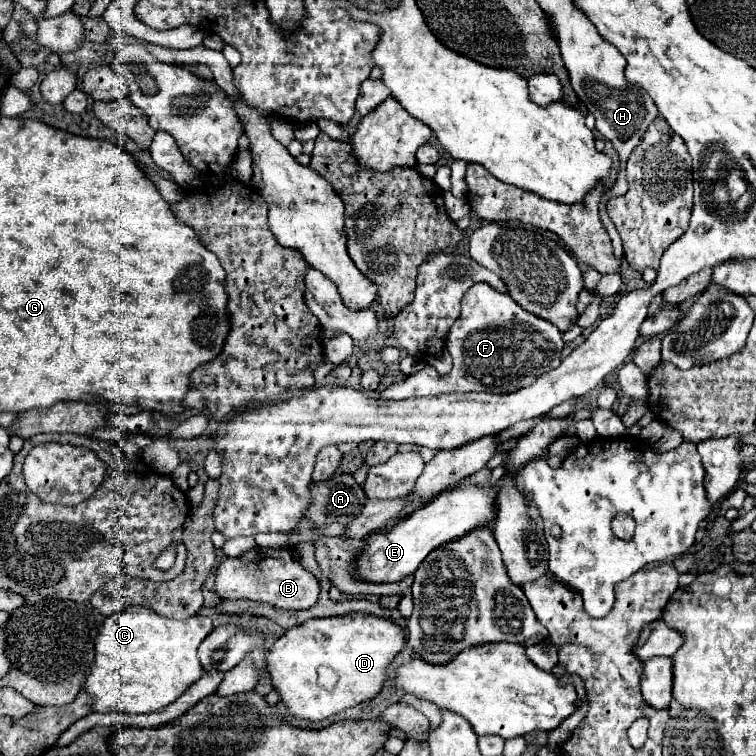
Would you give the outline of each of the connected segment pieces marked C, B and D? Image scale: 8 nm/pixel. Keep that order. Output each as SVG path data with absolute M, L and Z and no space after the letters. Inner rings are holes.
M130 606L120 614L112 614L104 618L94 642L96 658L84 684L86 694L92 698L92 710L148 714L148 712L160 712L172 702L176 702L188 690L188 686L204 674L204 668L196 656L196 648L212 632L212 628L214 624L206 616L202 618L196 614L196 618L190 618L190 620L166 622L154 610L148 610L144 606Z
M252 548L244 552L242 556L228 556L226 560L220 562L220 566L214 572L216 582L214 582L214 594L224 600L254 600L254 602L266 602L272 604L278 610L304 610L310 608L318 602L320 596L320 580L308 572L298 558L294 558L290 548Z
M364 612L346 614L346 616L330 616L330 618L314 618L286 630L274 642L274 646L266 652L266 670L288 714L294 718L316 722L332 714L338 714L346 708L352 708L364 700L374 698L384 684L386 668L390 660L402 650L404 640L406 640L406 632L398 624L386 618L364 614Z

